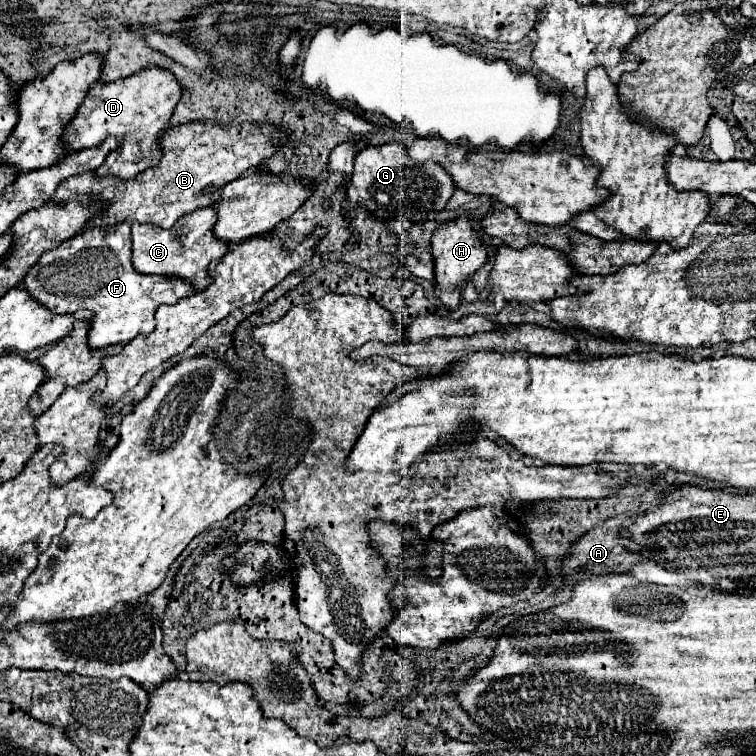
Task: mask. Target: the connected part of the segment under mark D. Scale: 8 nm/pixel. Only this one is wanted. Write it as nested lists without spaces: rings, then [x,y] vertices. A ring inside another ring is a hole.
[[[146,67],[130,77],[110,81],[110,83],[94,83],[80,105],[76,117],[66,125],[64,143],[74,151],[96,147],[108,135],[118,139],[118,149],[112,151],[104,165],[96,171],[98,177],[116,175],[122,179],[132,179],[140,171],[158,165],[162,159],[162,149],[158,145],[162,133],[170,127],[170,117],[174,107],[182,99],[182,85],[180,81],[162,67]]]

